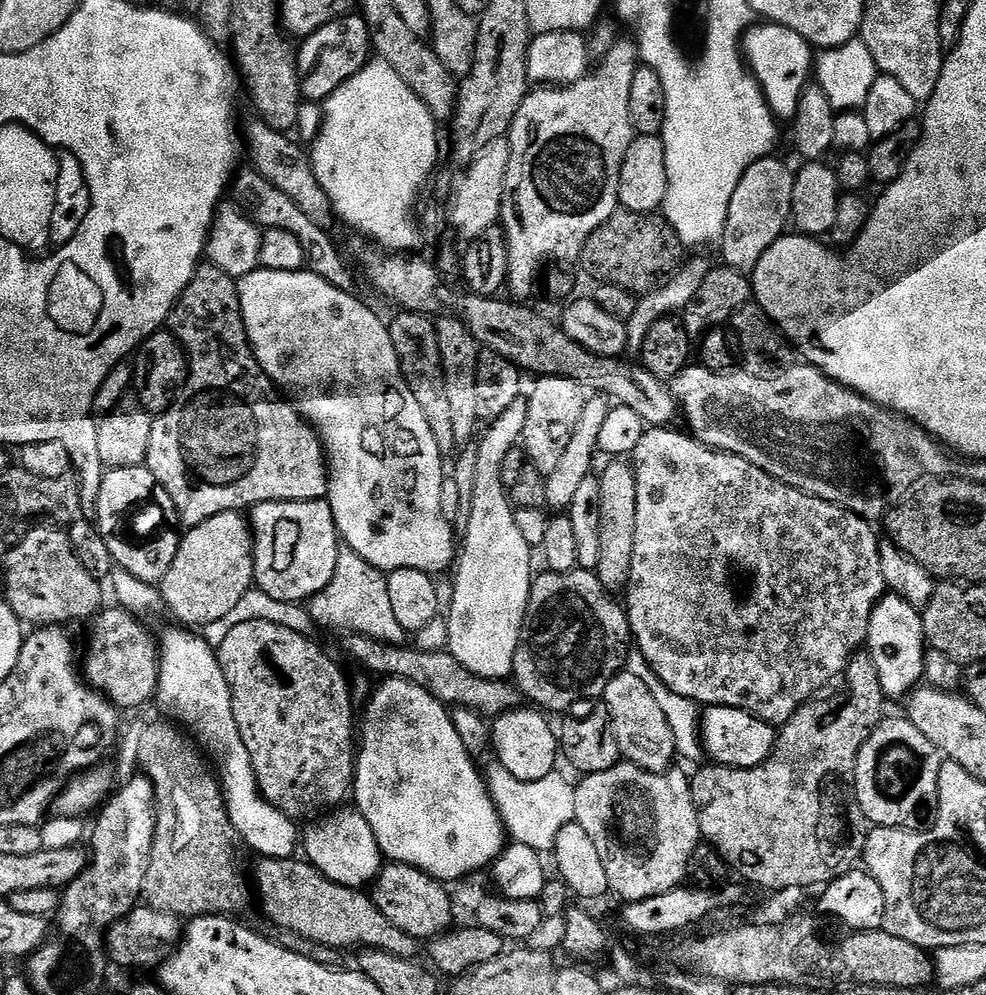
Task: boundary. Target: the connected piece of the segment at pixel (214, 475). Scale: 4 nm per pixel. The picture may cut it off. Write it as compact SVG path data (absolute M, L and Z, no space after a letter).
M201 263L172 307L166 328L183 346L188 357L188 378L168 411L153 419L144 464L150 474L158 478L162 490L170 494L181 525L190 529L206 522L206 518L214 518L214 514L243 513L262 502L325 499L328 495L328 466L324 446L316 429L301 416L295 404L281 395L256 361L232 276L222 274L218 266Z

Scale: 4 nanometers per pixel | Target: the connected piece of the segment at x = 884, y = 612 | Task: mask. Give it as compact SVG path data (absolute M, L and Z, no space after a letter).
M885 594L870 614L866 654L878 669L878 682L882 686L885 697L907 697L924 680L926 641L921 609L906 602L906 598Z

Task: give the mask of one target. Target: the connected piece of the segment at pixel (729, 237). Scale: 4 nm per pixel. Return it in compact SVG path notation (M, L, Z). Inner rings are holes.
M760 157L743 172L730 200L723 236L718 245L723 265L747 276L755 273L762 254L785 235L786 226L792 220L795 171L774 157Z

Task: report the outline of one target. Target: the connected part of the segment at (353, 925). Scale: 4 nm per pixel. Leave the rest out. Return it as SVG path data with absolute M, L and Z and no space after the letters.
M260 858L255 862L260 904L275 927L302 934L302 938L310 938L310 942L341 950L376 948L380 952L389 952L407 960L417 955L418 941L410 934L398 930L398 926L394 926L394 922L390 922L390 918L378 910L375 899L369 893L367 896L367 891L347 888L331 881L304 858Z

